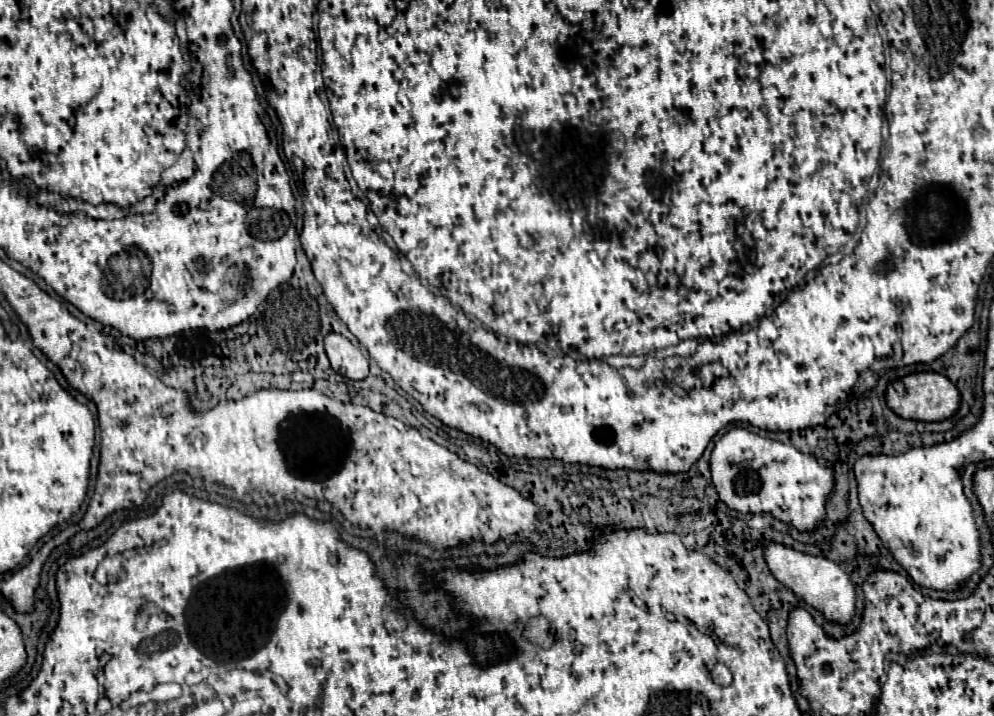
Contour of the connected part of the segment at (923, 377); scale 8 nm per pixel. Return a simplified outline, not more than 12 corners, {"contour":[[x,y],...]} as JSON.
{"contour":[[937,372],[891,384],[887,406],[901,418],[945,420],[959,406],[959,392]]}

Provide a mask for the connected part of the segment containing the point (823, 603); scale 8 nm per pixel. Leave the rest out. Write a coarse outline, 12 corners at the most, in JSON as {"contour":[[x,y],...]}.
{"contour":[[771,542],[773,576],[833,622],[855,614],[841,564]]}

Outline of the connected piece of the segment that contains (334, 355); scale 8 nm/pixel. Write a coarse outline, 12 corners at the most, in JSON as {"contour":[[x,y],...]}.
{"contour":[[329,332],[331,368],[351,380],[367,378],[367,358],[345,336]]}

